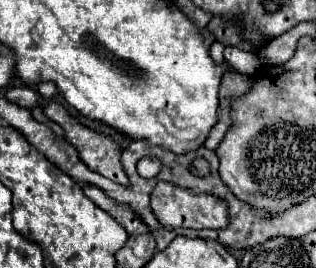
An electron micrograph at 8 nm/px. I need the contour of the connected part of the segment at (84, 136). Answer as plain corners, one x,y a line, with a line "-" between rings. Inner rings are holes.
54,102
44,108
44,114
62,126
66,140
78,150
80,160
90,170
94,170
122,186
128,184
128,176
120,164
120,148
114,140
110,140
108,136
102,136
90,128
84,128
82,124
76,122
76,118
72,118
62,106
58,106

